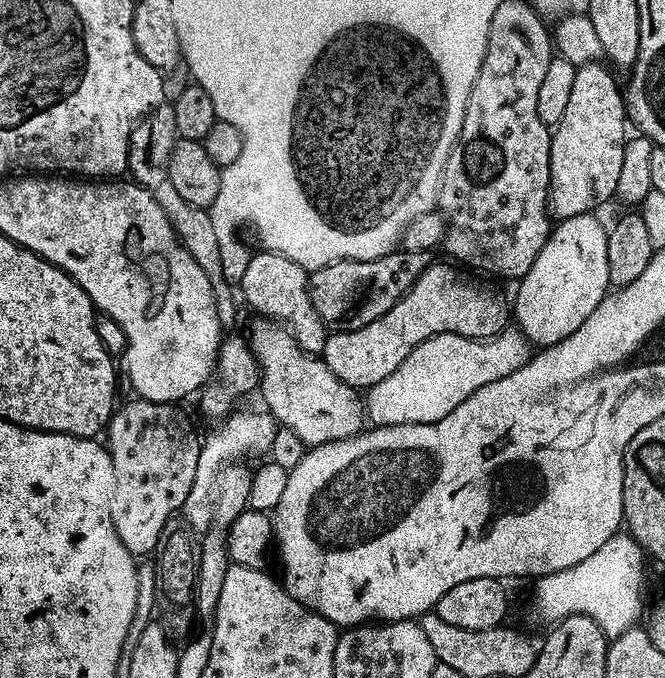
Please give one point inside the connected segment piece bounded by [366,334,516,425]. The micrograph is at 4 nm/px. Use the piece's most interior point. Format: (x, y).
(441, 374)

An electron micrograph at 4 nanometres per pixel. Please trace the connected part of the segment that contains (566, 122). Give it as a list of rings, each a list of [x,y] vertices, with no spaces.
[[[593,62],[585,67],[588,72],[579,76],[580,84],[574,82],[570,106],[552,138],[550,197],[553,210],[564,218],[595,213],[599,204],[617,195],[622,174],[626,100],[621,85],[615,75],[611,80],[604,76],[608,68],[603,63]]]

